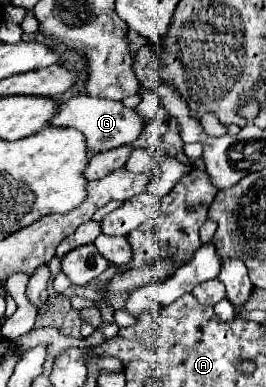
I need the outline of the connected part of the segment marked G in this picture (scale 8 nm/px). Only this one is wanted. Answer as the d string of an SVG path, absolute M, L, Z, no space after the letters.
M77 95L77 97L71 97L71 99L59 103L49 125L73 127L73 129L81 131L85 135L87 153L101 153L101 151L109 151L109 149L115 149L121 145L131 145L143 131L143 121L139 121L139 117L135 117L133 109L127 109L119 101L91 99L85 95Z

